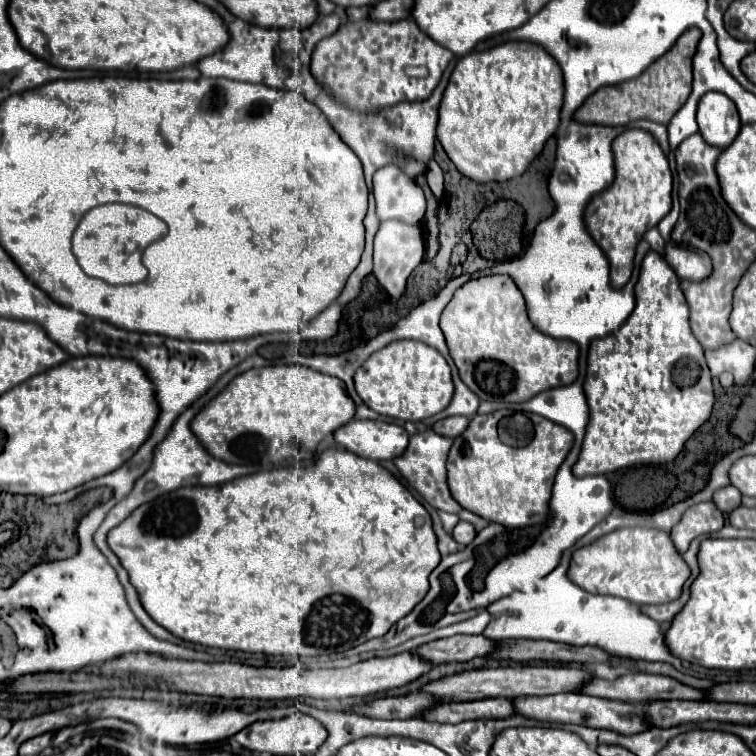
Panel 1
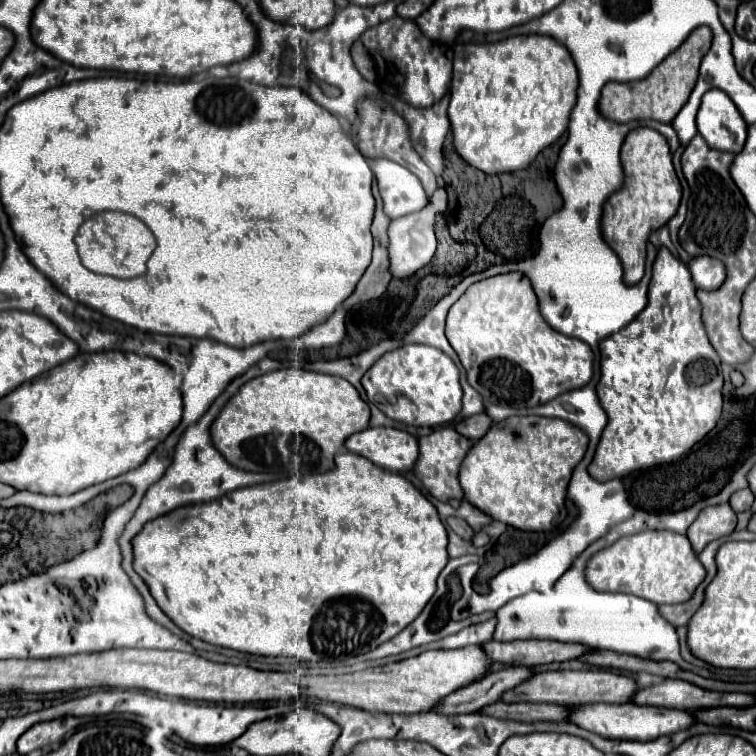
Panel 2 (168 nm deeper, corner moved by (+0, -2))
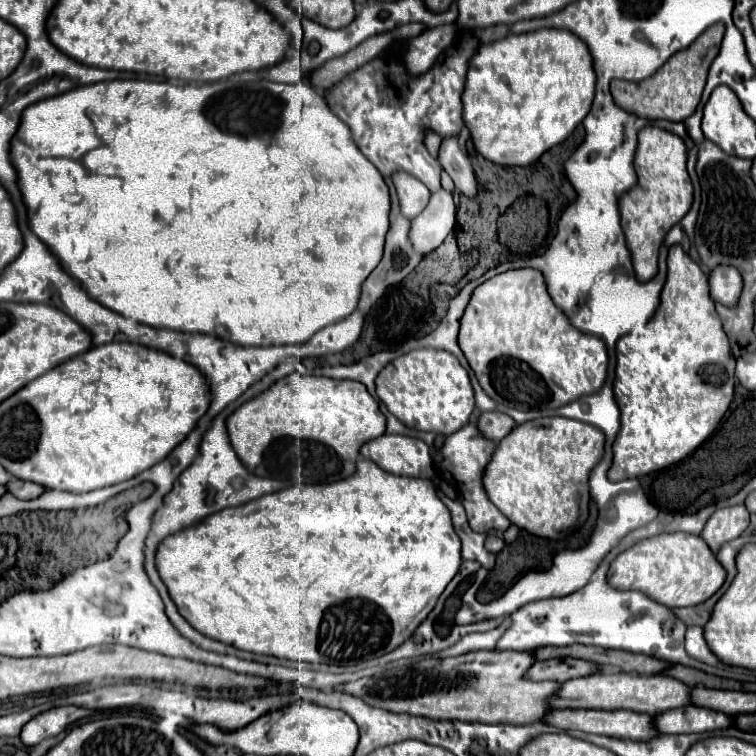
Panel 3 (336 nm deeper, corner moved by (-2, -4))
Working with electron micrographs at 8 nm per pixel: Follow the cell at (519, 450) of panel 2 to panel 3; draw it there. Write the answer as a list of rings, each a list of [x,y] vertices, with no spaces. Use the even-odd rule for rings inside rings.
[[[537,418],[513,428],[487,466],[483,484],[489,500],[511,524],[541,536],[555,538],[579,520],[581,494],[589,490],[589,474],[605,452],[605,434],[585,422],[569,418]]]

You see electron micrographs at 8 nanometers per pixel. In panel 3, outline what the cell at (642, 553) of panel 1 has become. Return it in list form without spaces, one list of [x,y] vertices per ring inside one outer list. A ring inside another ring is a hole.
[[[687,532],[659,534],[637,542],[613,560],[607,574],[611,586],[619,590],[645,592],[649,598],[669,608],[695,606],[705,602],[723,586],[725,576],[727,572],[711,548],[703,542],[703,538]]]

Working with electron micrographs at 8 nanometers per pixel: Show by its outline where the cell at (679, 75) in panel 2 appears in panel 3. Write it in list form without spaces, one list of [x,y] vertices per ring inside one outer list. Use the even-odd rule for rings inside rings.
[[[723,22],[713,24],[691,46],[673,54],[659,68],[659,72],[645,78],[641,84],[639,82],[629,82],[629,80],[613,80],[611,82],[611,94],[613,94],[615,104],[621,106],[627,112],[633,112],[633,114],[637,114],[641,118],[649,118],[649,120],[667,118],[667,120],[679,122],[679,120],[689,118],[695,112],[695,108],[701,100],[709,66],[715,60],[715,56],[719,54],[723,36],[725,36],[725,24]]]

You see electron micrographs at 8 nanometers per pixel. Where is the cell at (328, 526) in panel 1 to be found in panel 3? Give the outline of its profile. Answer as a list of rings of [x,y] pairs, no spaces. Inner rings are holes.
[[[365,458],[357,462],[357,472],[345,480],[333,484],[297,484],[287,490],[265,494],[241,508],[227,508],[219,514],[209,516],[205,522],[199,522],[195,526],[181,530],[175,536],[165,538],[157,550],[159,576],[163,578],[171,598],[177,602],[179,612],[201,634],[255,654],[337,666],[353,666],[361,660],[383,656],[395,650],[407,638],[411,638],[415,628],[435,608],[437,598],[453,580],[453,576],[459,572],[459,566],[461,566],[461,540],[453,530],[447,506],[437,496],[437,486],[425,478],[393,476],[381,470],[375,462]]]

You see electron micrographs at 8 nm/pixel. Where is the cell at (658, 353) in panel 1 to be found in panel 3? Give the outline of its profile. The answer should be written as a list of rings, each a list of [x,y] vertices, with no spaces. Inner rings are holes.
[[[671,246],[669,248],[669,258],[667,258],[667,282],[665,288],[661,292],[661,304],[655,312],[655,316],[641,328],[641,330],[633,330],[629,334],[625,334],[623,338],[619,338],[617,342],[617,370],[615,370],[615,398],[619,402],[621,408],[621,432],[613,444],[613,466],[609,470],[609,480],[617,482],[617,480],[627,480],[627,478],[637,478],[637,476],[645,476],[649,472],[657,472],[663,470],[679,460],[683,460],[687,454],[691,454],[695,448],[699,448],[717,428],[717,424],[721,422],[721,418],[725,416],[729,404],[733,402],[733,390],[735,390],[735,358],[731,356],[731,348],[729,348],[729,340],[727,334],[721,328],[721,320],[719,314],[715,310],[715,302],[709,294],[709,276],[699,268],[697,262],[691,260],[691,256],[681,248],[681,246]]]

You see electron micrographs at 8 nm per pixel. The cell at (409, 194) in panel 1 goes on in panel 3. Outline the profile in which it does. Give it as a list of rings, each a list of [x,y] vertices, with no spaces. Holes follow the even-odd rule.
[[[405,172],[393,174],[393,184],[397,188],[403,216],[407,216],[407,218],[419,216],[431,198],[431,192],[427,190],[427,186],[423,182],[419,182],[415,176],[405,174]]]

